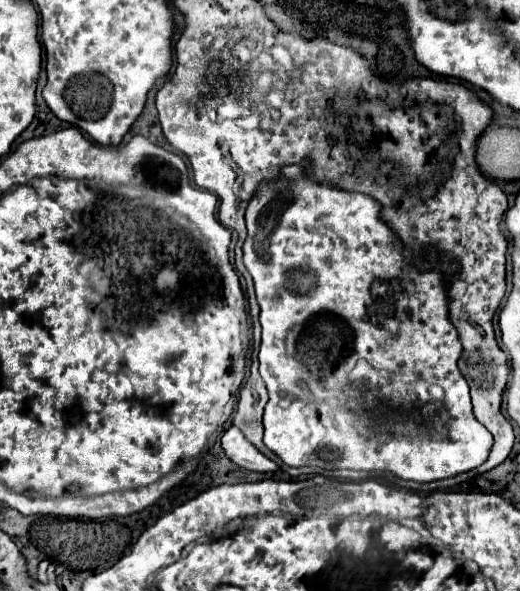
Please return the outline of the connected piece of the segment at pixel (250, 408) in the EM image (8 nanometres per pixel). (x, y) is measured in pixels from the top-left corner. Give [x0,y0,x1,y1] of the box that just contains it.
[234,355,274,461]

